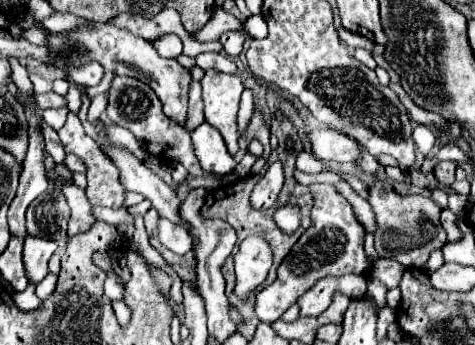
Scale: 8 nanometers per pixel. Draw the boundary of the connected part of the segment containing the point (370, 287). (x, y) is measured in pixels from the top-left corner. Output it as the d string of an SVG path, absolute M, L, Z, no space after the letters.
M369 277L365 296L371 298L376 304L377 313L386 306L387 287L379 280Z

